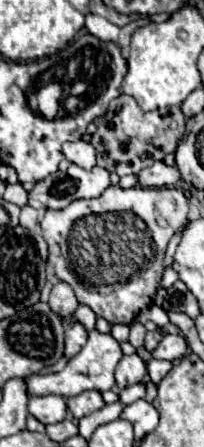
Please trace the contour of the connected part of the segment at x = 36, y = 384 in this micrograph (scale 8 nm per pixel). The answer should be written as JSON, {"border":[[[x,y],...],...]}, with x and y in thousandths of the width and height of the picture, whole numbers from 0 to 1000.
{"border":[[[451,738],[431,747],[431,765],[412,770],[412,779],[343,801],[343,810],[324,814],[314,828],[294,832],[255,832],[255,837],[176,837],[157,846],[127,846],[127,877],[137,886],[235,886],[235,881],[275,881],[304,890],[343,890],[343,886],[382,886],[412,872],[549,872],[559,868],[559,823],[598,801],[598,783],[588,770],[539,752],[539,747],[490,747],[471,738]]]}

